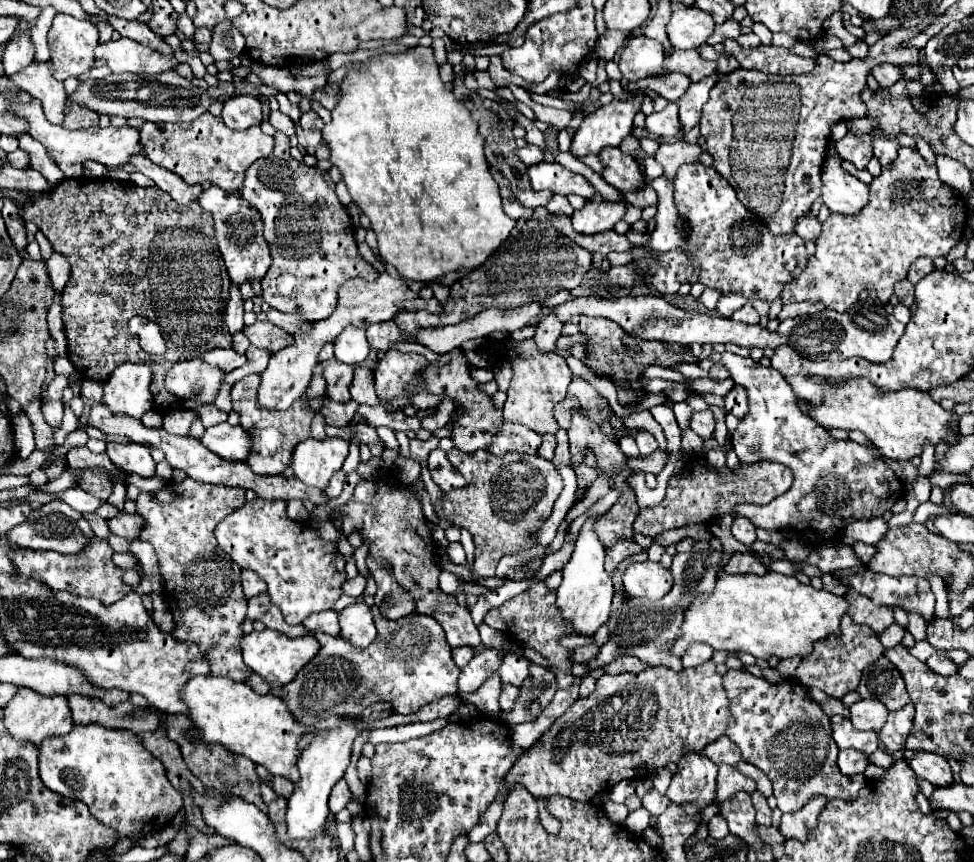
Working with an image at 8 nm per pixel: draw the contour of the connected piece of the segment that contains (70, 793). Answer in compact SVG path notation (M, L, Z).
M74 724L74 728L64 736L44 738L38 746L38 768L40 780L46 788L56 794L82 800L94 818L112 826L118 832L118 838L130 838L134 842L142 840L150 832L164 828L182 808L182 794L170 784L166 778L162 762L158 762L138 740L134 732L128 730L112 730L100 724Z

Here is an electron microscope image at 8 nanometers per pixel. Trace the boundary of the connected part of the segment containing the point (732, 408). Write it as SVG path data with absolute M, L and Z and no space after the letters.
M732 388L724 400L726 400L726 412L734 414L736 418L742 418L748 412L748 398L744 388Z

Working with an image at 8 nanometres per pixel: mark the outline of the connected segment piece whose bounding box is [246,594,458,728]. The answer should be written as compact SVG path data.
M266 594L248 600L246 620L260 620L266 628L278 630L288 638L314 636L320 642L318 654L298 672L294 682L282 686L280 698L298 724L314 728L332 714L342 718L360 718L362 712L374 702L392 704L396 714L414 714L426 704L456 694L458 668L450 656L450 646L444 638L442 626L434 618L426 618L422 614L408 614L392 622L382 618L376 606L372 606L372 610L378 636L370 646L356 648L342 636L310 632L302 624L286 624L280 610L270 606Z

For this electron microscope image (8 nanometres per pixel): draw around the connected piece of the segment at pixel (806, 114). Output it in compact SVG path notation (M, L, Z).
M924 16L920 24L914 28L894 28L874 46L864 60L850 60L846 64L834 62L830 56L822 54L816 58L816 68L810 74L802 76L770 76L758 70L732 70L728 74L718 74L716 86L710 90L710 100L702 108L700 134L706 138L706 150L714 158L716 172L726 178L738 194L738 200L754 212L774 236L794 234L796 222L810 212L812 202L820 196L820 172L822 164L828 156L830 144L830 126L848 120L848 118L864 118L868 114L864 100L860 98L868 72L882 62L890 64L918 64L920 50L908 46L916 34L924 32L930 24L934 24L938 16Z

